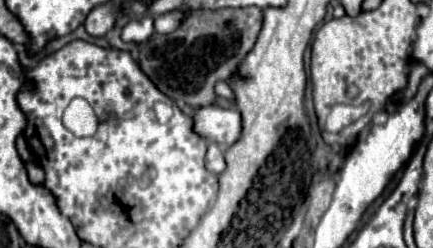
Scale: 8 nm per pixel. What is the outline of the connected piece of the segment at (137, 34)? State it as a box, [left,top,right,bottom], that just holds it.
[121,17,153,43]

